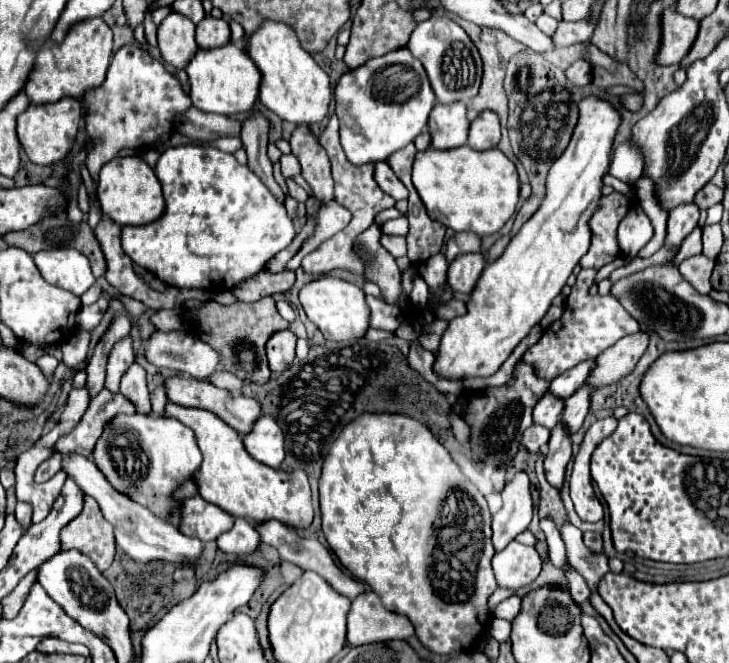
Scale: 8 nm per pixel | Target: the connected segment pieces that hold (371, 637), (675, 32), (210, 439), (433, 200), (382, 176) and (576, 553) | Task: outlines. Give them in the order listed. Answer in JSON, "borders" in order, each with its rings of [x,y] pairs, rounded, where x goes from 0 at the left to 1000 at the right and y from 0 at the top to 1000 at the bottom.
{"borders":[[[[502,888],[483,906],[477,925],[477,970],[483,976],[538,964],[562,964],[565,958],[565,940],[551,928],[532,925],[513,891]]],[[[911,14],[905,32],[908,32],[908,56],[897,95],[925,98],[947,77],[957,53],[957,32],[938,26],[922,14]]],[[[228,608],[225,626],[244,632],[266,650],[272,677],[277,680],[277,701],[263,713],[263,725],[272,735],[272,747],[277,747],[285,759],[294,759],[310,774],[332,780],[343,789],[381,783],[392,792],[414,798],[420,798],[428,789],[428,756],[420,713],[392,713],[348,695],[337,683],[332,659],[288,620],[269,620],[261,614]]],[[[642,219],[626,225],[584,225],[571,234],[565,276],[590,330],[623,348],[647,348],[658,357],[680,351],[702,324],[711,306],[711,261],[705,246],[686,228],[650,228]]],[[[519,243],[516,246],[516,258],[513,258],[513,270],[521,279],[521,285],[527,291],[532,291],[538,300],[549,303],[560,297],[560,285],[551,279],[551,273],[540,264],[540,258],[535,255],[535,249],[529,243]]],[[[782,789],[774,792],[768,807],[771,807],[771,816],[776,822],[776,837],[779,837],[782,852],[804,873],[809,891],[818,894],[820,876],[837,861],[834,843],[812,834],[798,816],[798,801],[790,798],[787,792],[782,792]]]]}

